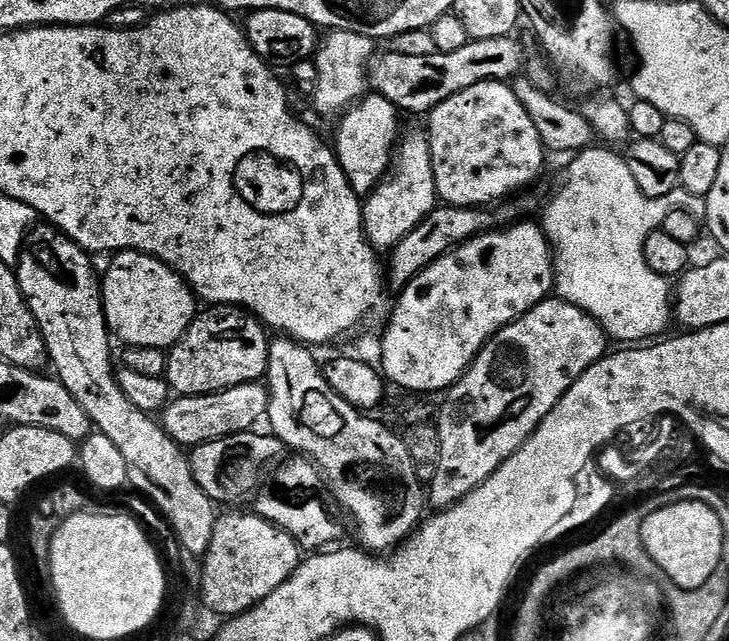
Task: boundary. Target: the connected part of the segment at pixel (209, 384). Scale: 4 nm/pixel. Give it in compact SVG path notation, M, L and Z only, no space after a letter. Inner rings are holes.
M218 304L205 309L193 315L183 338L171 345L166 373L169 389L181 396L197 396L263 381L268 374L269 329L251 312L235 304Z

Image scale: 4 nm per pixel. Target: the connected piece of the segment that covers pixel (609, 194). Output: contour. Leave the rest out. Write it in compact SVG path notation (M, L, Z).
M593 146L571 157L572 165L564 176L564 185L544 208L542 227L554 249L555 295L568 304L577 304L583 312L593 316L602 326L605 336L613 341L621 340L624 346L636 346L663 337L668 323L671 325L674 320L673 285L669 277L655 273L647 264L645 240L653 231L661 229L666 217L677 210L691 212L696 219L704 219L707 199L681 188L664 196L644 196L638 182L634 182L634 174L630 174L627 159L616 152L619 151L608 146Z

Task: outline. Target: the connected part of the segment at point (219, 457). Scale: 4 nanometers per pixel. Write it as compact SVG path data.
M253 430L196 445L191 449L190 463L198 486L202 486L213 502L220 506L236 506L239 500L246 499L248 495L249 499L261 487L260 475L264 467L275 465L285 452L285 446L278 437L271 434L263 436L260 430Z

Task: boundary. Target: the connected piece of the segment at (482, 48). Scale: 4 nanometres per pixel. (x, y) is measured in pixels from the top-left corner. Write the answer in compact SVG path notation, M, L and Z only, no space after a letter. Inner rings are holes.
M512 36L486 38L485 40L469 39L462 50L435 52L426 58L413 58L411 54L398 54L391 50L375 57L370 68L370 88L375 95L384 96L400 109L401 113L431 113L446 98L454 98L470 86L487 80L511 81L521 75L525 66L526 51Z

